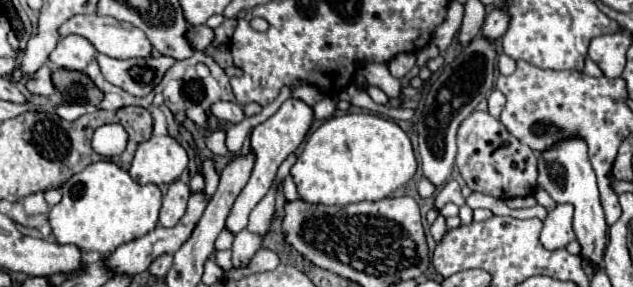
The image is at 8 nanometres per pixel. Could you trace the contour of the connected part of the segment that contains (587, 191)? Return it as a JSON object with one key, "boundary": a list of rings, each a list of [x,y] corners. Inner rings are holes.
{"boundary":[[[568,139],[558,143],[554,149],[538,153],[538,169],[540,169],[540,175],[538,175],[540,187],[546,189],[554,201],[568,201],[574,205],[574,233],[582,247],[580,251],[582,259],[590,259],[592,267],[600,265],[606,249],[608,225],[604,221],[596,175],[588,161],[586,143],[582,139]]]}

